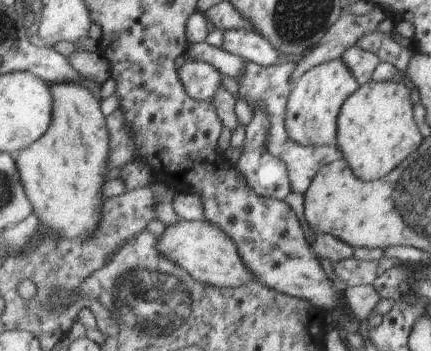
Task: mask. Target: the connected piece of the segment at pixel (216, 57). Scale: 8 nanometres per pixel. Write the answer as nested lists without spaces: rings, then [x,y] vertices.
[[[206,42],[190,43],[184,55],[185,60],[196,59],[214,66],[230,78],[238,78],[245,67],[246,60],[240,55],[229,53],[221,47],[210,46]]]

